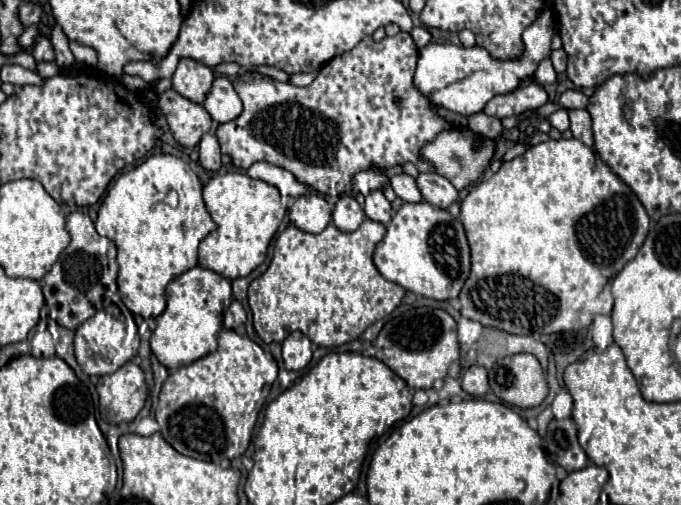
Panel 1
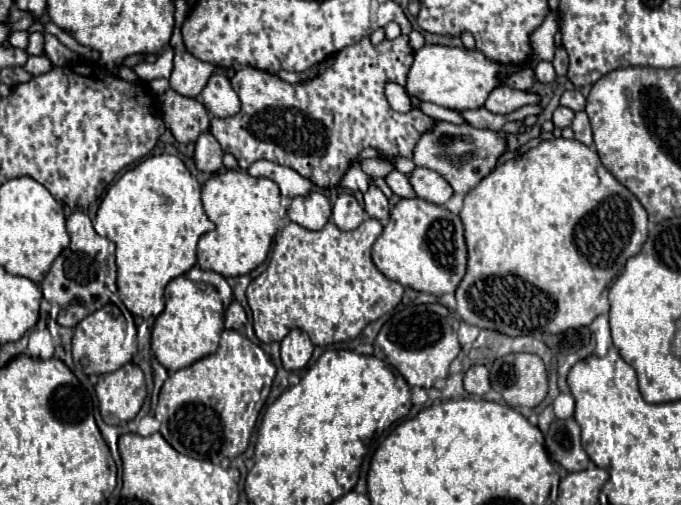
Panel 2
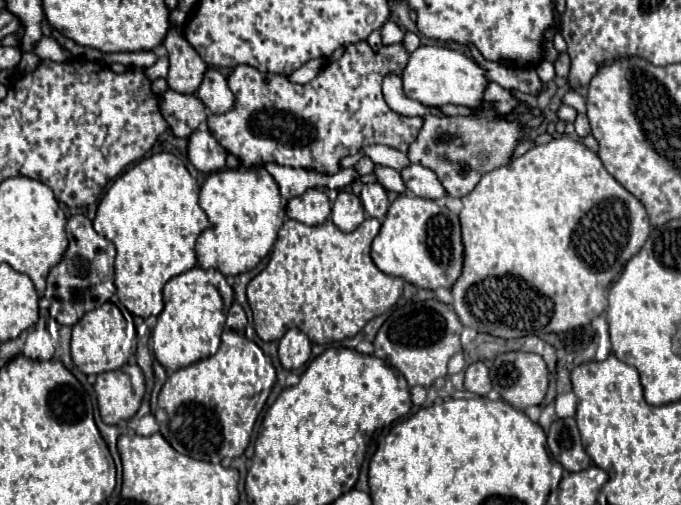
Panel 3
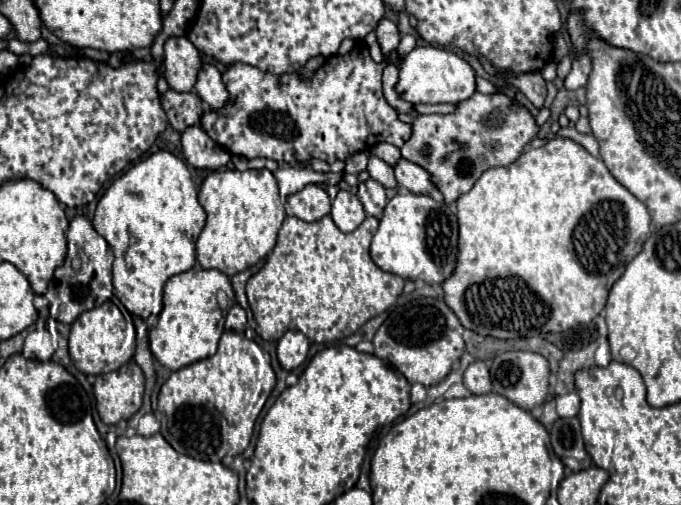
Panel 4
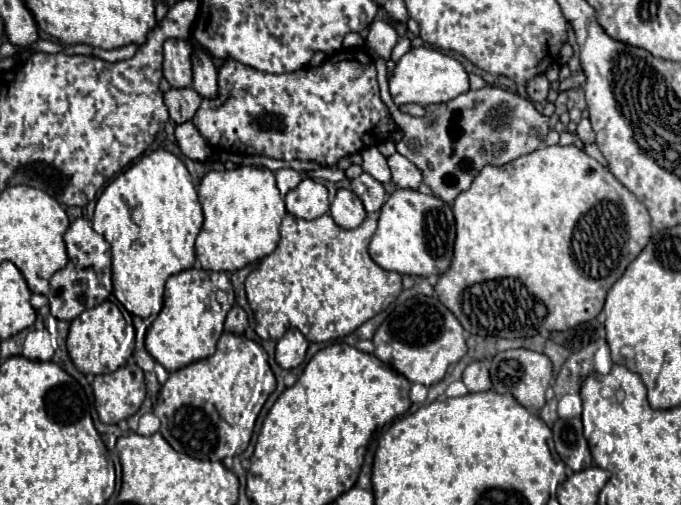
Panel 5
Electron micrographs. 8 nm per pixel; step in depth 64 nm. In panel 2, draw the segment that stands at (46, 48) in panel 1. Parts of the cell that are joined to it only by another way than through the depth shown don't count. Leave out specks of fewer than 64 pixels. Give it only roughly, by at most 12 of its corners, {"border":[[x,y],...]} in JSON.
{"border":[[40,32],[30,34],[26,52],[30,56],[44,54],[44,36]]}

